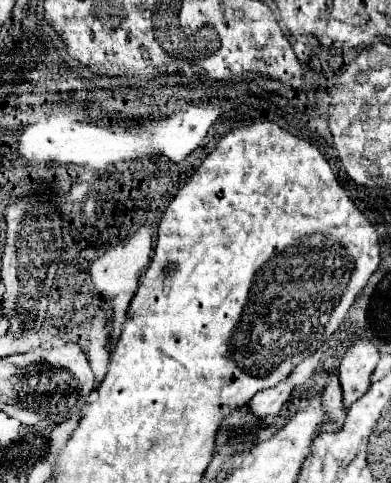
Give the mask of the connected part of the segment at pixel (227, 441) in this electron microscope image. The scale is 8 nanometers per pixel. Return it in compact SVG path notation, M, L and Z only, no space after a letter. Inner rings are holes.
M250 406L234 408L222 422L216 434L216 454L218 456L236 456L242 454L246 442L252 440L266 424L250 410Z

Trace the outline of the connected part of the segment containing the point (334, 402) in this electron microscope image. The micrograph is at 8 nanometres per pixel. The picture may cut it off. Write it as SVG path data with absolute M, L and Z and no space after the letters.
M332 374L330 382L324 388L324 400L326 400L326 412L330 412L332 420L322 428L322 432L338 432L344 426L346 420L346 406L344 406L344 396L342 396L342 386L338 380L338 374Z

